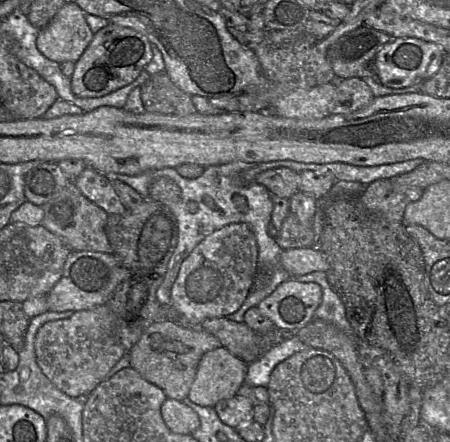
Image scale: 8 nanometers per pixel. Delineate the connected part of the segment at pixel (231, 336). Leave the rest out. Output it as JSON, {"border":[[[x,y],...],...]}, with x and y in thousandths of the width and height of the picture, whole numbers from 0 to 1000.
{"border":[[[471,717],[449,726],[444,742],[480,760],[493,783],[549,824],[582,803],[573,756],[542,729],[524,729],[502,717]]]}

